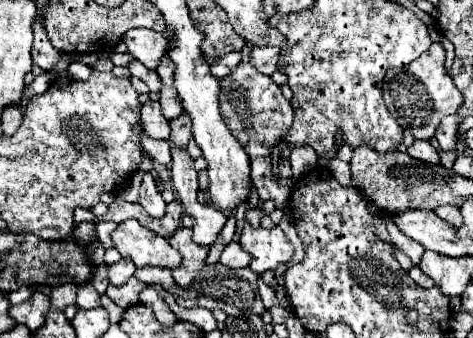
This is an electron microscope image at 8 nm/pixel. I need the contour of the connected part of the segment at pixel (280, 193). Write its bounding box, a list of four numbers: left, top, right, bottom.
[220,43,294,205]

